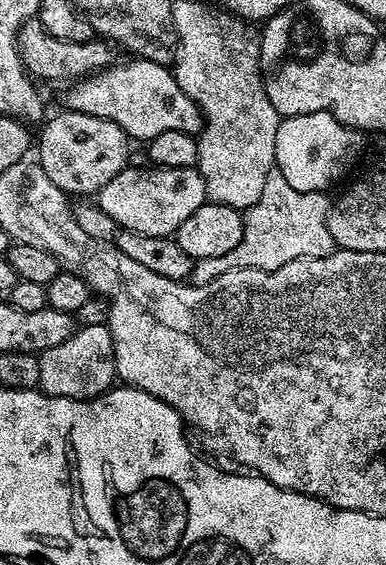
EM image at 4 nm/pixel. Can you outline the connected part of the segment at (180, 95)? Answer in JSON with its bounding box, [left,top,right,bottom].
[68,58,205,142]

